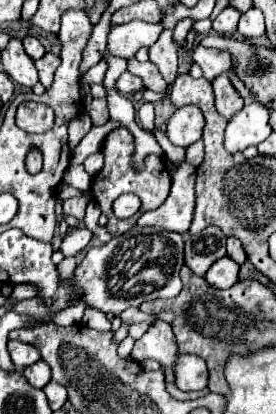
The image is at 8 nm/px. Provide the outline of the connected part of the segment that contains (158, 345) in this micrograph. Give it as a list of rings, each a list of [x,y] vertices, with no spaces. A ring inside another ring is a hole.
[[[156,322],[148,332],[136,340],[132,349],[132,358],[148,358],[160,362],[164,368],[174,368],[178,360],[178,344],[170,324]]]

